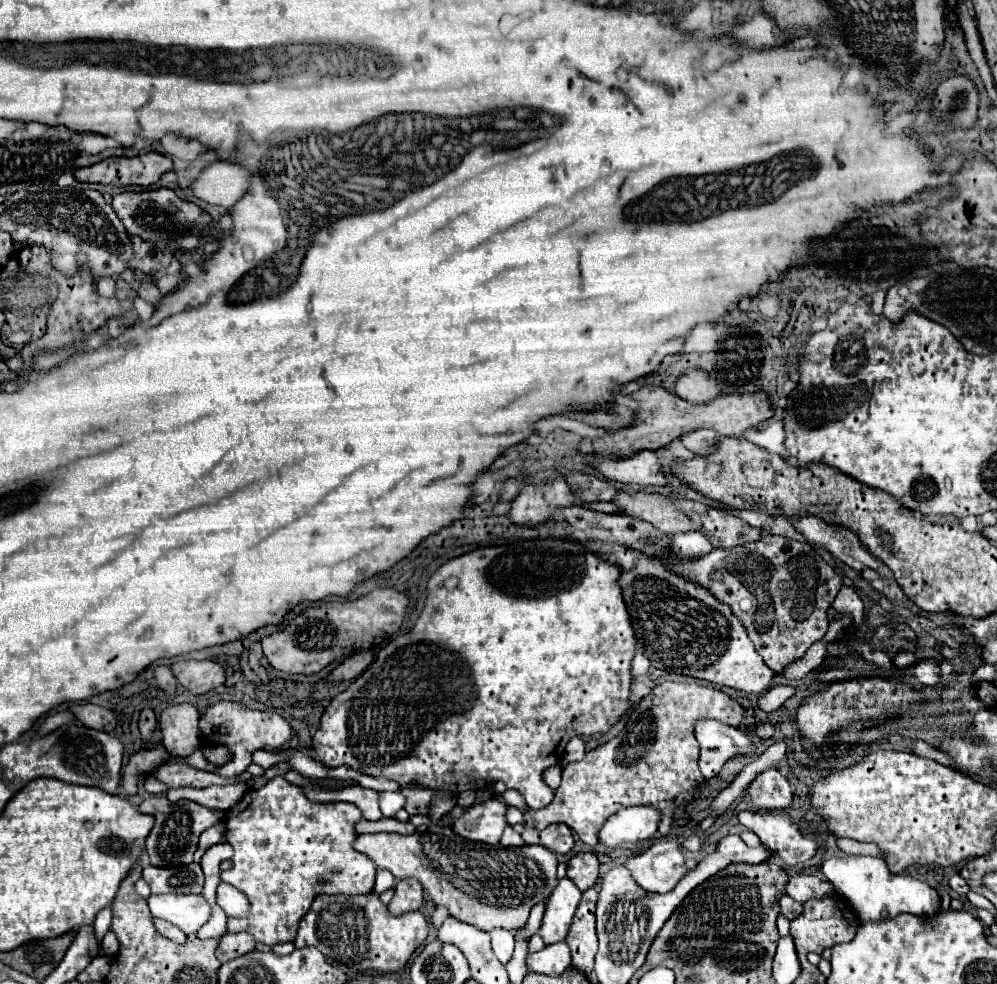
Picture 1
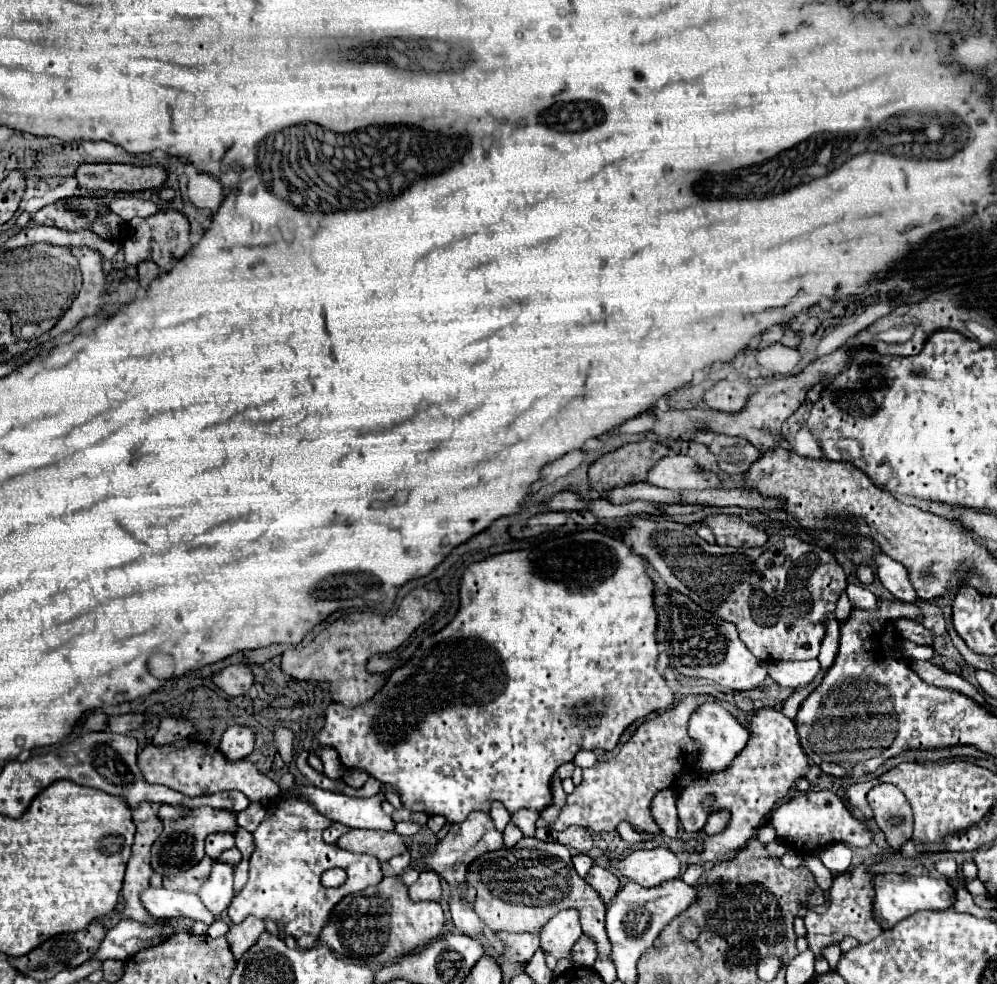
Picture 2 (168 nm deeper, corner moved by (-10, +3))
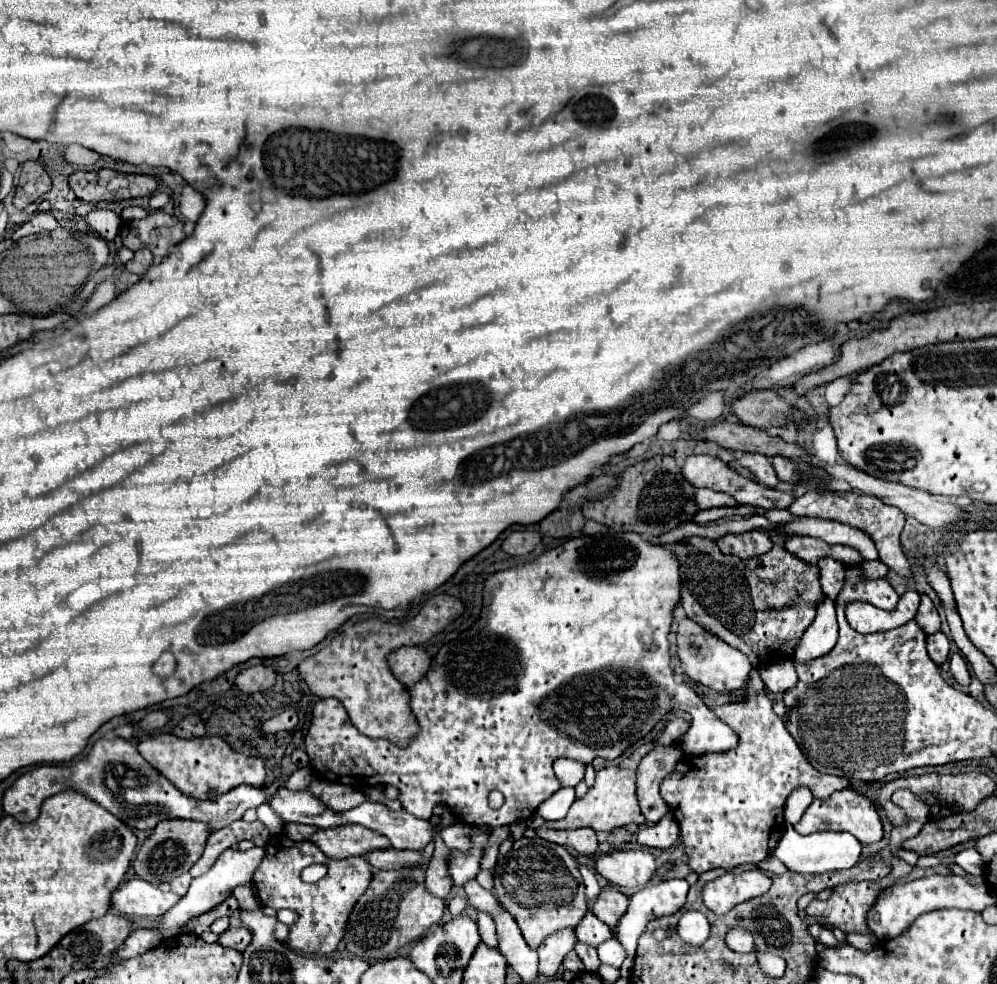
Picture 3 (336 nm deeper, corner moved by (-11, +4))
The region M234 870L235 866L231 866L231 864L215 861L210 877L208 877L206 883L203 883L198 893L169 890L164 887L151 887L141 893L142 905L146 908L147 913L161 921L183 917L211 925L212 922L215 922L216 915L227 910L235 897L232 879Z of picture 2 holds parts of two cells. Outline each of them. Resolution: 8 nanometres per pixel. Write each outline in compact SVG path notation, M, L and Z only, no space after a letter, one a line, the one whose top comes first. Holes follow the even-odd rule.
M215 861L210 877L197 893L203 905L215 915L227 910L235 897L232 879L234 870L235 866L231 864Z
M151 887L141 893L141 900L147 913L161 921L183 917L211 925L217 917L203 905L197 893Z

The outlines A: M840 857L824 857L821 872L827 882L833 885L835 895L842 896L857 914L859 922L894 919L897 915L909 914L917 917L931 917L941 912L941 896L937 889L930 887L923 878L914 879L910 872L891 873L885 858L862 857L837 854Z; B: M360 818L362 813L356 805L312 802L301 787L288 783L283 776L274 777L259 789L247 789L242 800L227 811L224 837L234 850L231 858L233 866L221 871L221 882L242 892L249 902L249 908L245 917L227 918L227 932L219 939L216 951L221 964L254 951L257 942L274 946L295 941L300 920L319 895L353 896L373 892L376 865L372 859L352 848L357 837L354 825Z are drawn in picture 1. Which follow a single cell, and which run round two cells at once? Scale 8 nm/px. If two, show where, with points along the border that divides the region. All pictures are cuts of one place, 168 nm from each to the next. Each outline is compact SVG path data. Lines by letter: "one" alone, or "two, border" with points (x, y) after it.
A: one
B: two, border (227, 932), (247, 931), (257, 941)

